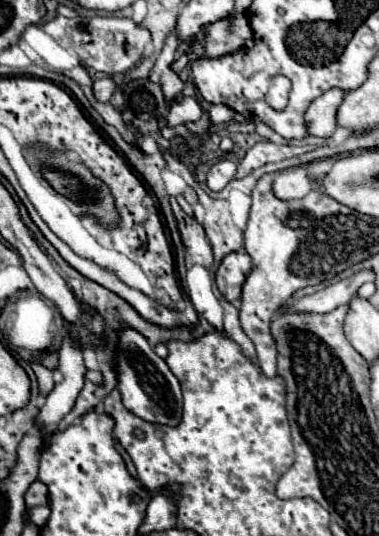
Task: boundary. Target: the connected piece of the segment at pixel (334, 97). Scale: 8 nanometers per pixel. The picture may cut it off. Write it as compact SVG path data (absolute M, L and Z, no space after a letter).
M327 90L319 98L315 98L305 112L305 126L311 136L329 138L335 128L335 112L343 100L343 90Z

